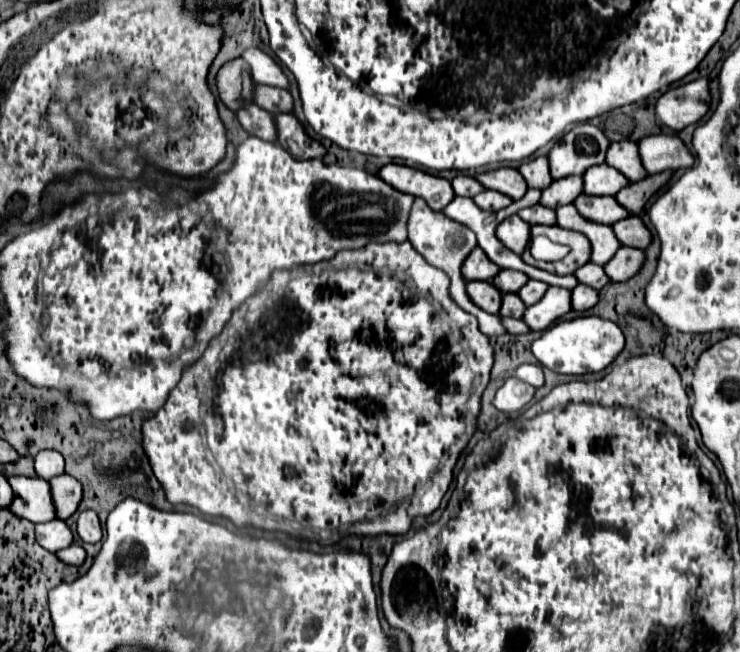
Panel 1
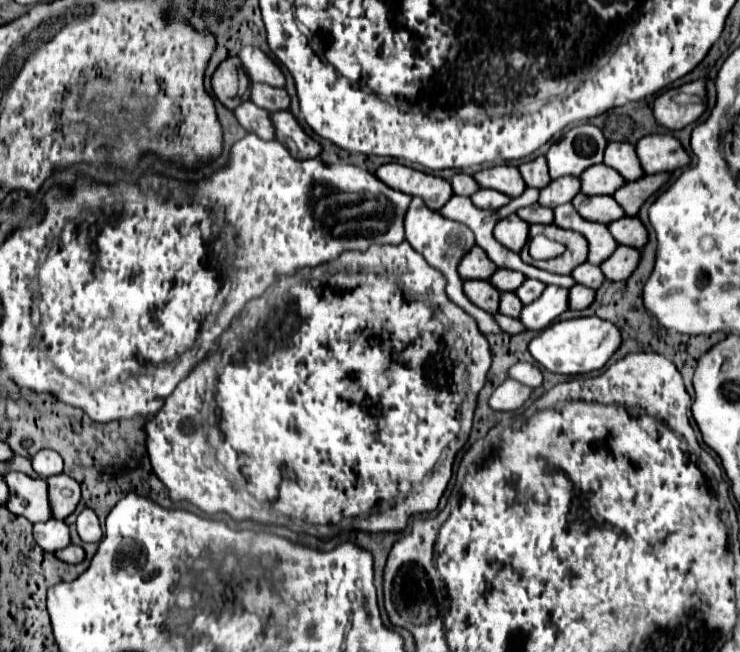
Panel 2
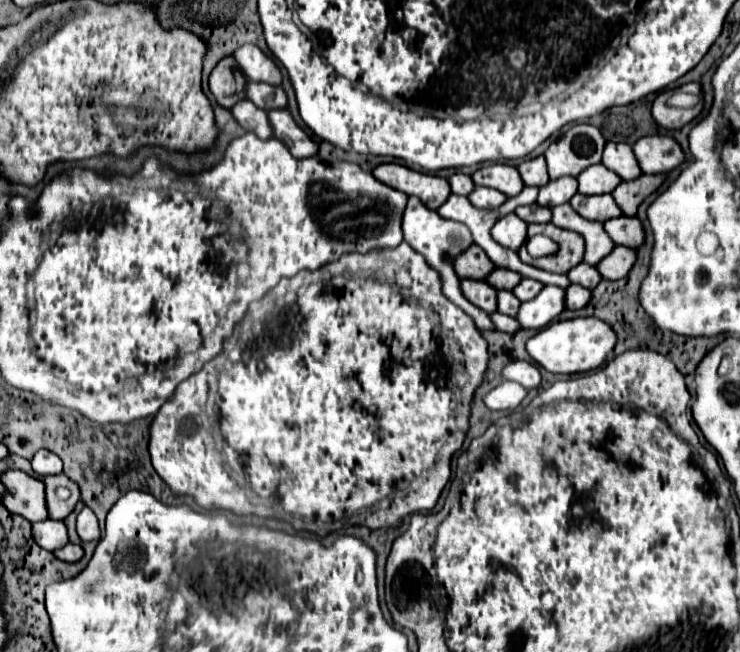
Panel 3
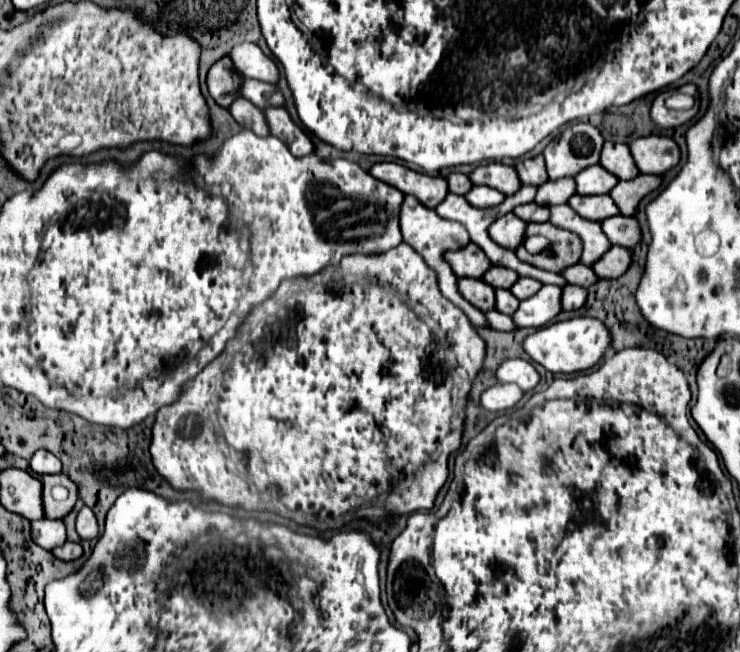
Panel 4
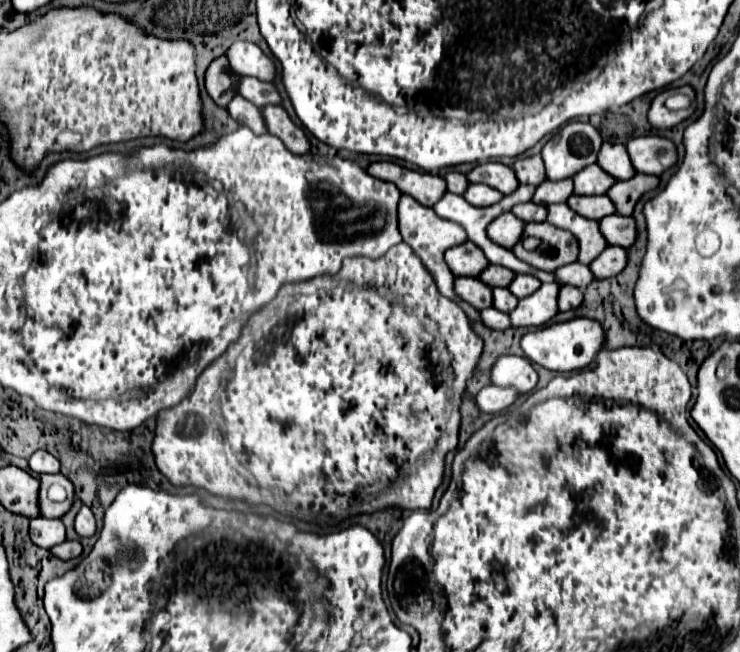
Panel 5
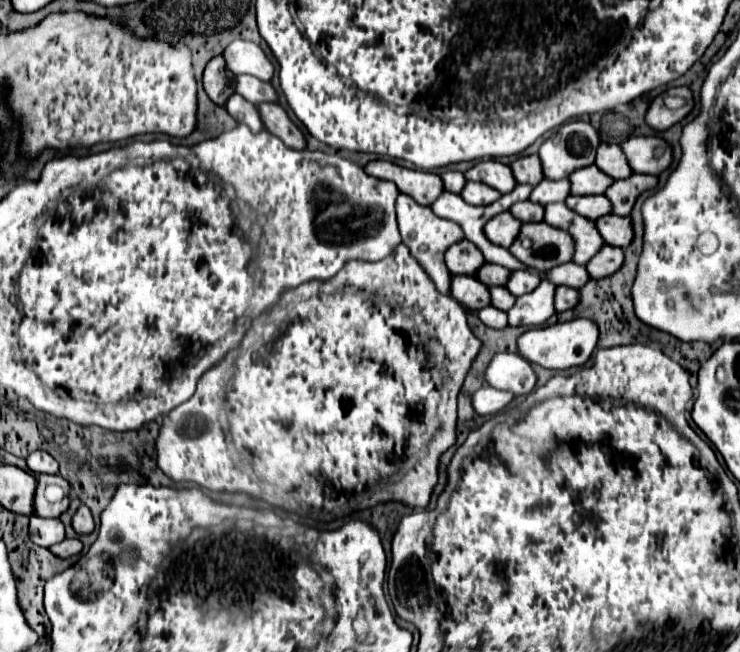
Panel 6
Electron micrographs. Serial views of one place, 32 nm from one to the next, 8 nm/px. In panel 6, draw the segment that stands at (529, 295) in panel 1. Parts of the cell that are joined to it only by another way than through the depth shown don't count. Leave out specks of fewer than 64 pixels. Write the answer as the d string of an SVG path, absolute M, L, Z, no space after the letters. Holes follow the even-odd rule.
M516 270L516 272L512 272L506 288L510 290L510 294L522 296L522 294L532 292L538 284L540 284L540 278L534 270Z

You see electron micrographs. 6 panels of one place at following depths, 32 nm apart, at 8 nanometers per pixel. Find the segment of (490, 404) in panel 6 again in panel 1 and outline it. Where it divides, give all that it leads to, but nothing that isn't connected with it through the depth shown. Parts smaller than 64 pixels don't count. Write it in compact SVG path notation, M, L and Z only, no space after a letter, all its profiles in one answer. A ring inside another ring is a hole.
M508 378L506 384L496 392L494 406L502 412L516 412L534 398L534 392L536 388L532 388L530 384L524 384L516 378Z

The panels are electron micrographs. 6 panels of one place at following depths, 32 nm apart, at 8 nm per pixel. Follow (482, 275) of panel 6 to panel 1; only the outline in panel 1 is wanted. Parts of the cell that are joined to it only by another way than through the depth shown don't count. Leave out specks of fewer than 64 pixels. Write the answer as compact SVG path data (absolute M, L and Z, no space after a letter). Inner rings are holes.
M500 270L500 274L492 280L492 284L498 290L502 290L504 294L506 292L514 292L516 294L528 280L530 278L526 274L522 274L522 272L516 272L516 270Z

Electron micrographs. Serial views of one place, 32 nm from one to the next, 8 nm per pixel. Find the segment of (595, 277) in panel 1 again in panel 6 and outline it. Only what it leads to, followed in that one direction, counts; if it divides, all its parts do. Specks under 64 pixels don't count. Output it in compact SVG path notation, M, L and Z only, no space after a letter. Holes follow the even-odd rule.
M560 264L552 270L546 272L550 282L556 284L556 286L570 286L570 288L582 288L590 276L588 276L588 270L582 266L582 264Z

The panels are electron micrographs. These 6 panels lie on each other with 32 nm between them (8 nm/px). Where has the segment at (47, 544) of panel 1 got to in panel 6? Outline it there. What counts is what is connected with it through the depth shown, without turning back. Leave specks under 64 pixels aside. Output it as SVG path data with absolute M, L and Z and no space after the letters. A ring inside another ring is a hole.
M30 518L30 538L34 544L42 548L50 548L52 544L58 544L64 540L64 524L58 518Z

